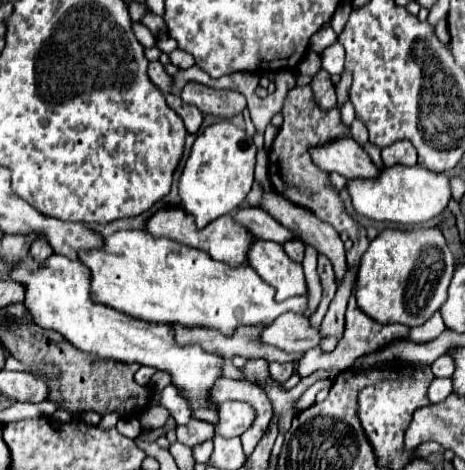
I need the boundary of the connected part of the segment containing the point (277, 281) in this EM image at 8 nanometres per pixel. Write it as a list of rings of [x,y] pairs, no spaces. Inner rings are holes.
[[[257,239],[249,251],[249,265],[265,283],[275,287],[277,301],[285,301],[293,295],[307,295],[303,267],[285,255],[283,245]]]

